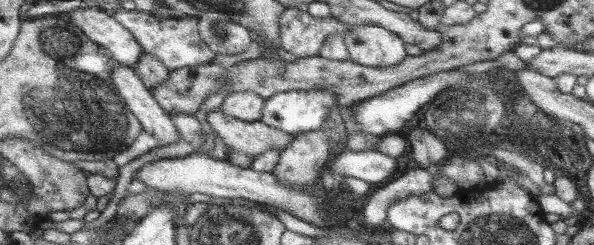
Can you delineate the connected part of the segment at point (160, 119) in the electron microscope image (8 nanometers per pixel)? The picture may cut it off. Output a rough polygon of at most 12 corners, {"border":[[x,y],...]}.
{"border":[[113,60],[112,83],[161,147],[181,140],[135,69]]}

